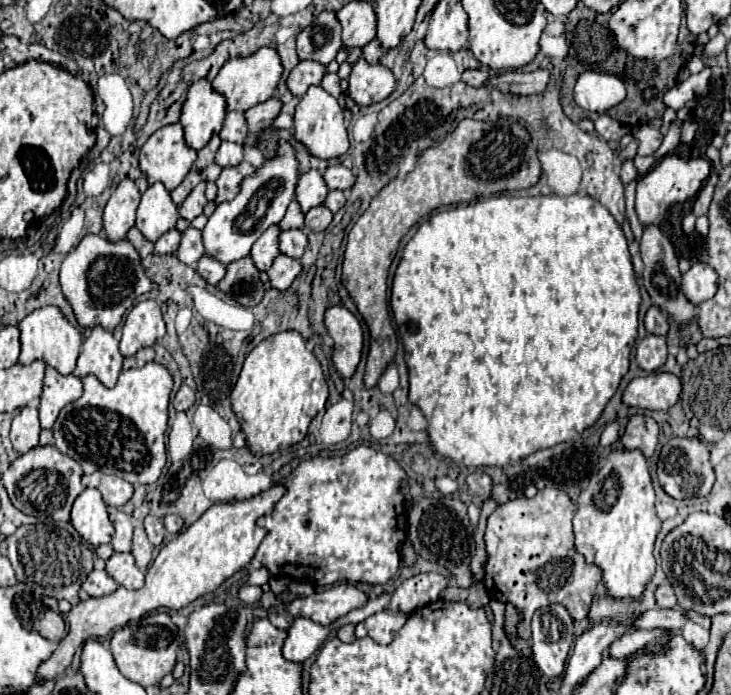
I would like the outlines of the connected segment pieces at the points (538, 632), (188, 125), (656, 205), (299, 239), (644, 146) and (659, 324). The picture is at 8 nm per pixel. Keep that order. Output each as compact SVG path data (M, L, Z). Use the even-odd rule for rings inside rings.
M560 604L536 610L532 618L532 656L546 676L560 676L574 642L574 620Z
M196 80L188 90L188 98L180 116L186 142L196 150L204 148L208 140L222 128L224 116L224 94L216 94L216 90L212 90L210 80Z
M666 154L658 164L652 166L644 176L636 182L636 214L644 226L648 224L660 224L664 220L664 214L674 202L682 202L682 198L695 197L702 182L710 174L710 160L708 158L692 158L684 160L678 154Z
M284 230L280 234L280 252L288 254L292 258L302 258L304 250L306 250L308 238L304 234L304 230Z
M648 124L638 126L636 132L634 132L634 136L640 140L640 146L638 146L638 154L640 154L640 156L650 156L650 154L654 154L654 152L660 148L660 144L662 144L662 134L660 134L660 130L650 128Z
M652 306L646 316L644 316L644 326L650 334L658 334L658 336L666 336L668 334L668 318L662 314L662 310L658 306Z

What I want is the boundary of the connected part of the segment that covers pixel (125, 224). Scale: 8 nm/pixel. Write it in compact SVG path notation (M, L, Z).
M124 178L104 208L104 230L108 240L118 242L126 236L126 232L134 226L138 204L138 186L134 184L134 180Z

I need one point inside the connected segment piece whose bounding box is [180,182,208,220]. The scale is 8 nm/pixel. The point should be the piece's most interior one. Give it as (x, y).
(192, 206)

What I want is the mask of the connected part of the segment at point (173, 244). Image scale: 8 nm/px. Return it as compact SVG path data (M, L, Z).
M176 228L168 230L168 234L162 234L162 236L156 240L154 252L156 252L156 254L174 254L174 252L178 250L178 246L180 246L180 238L182 238L182 234L180 234Z

